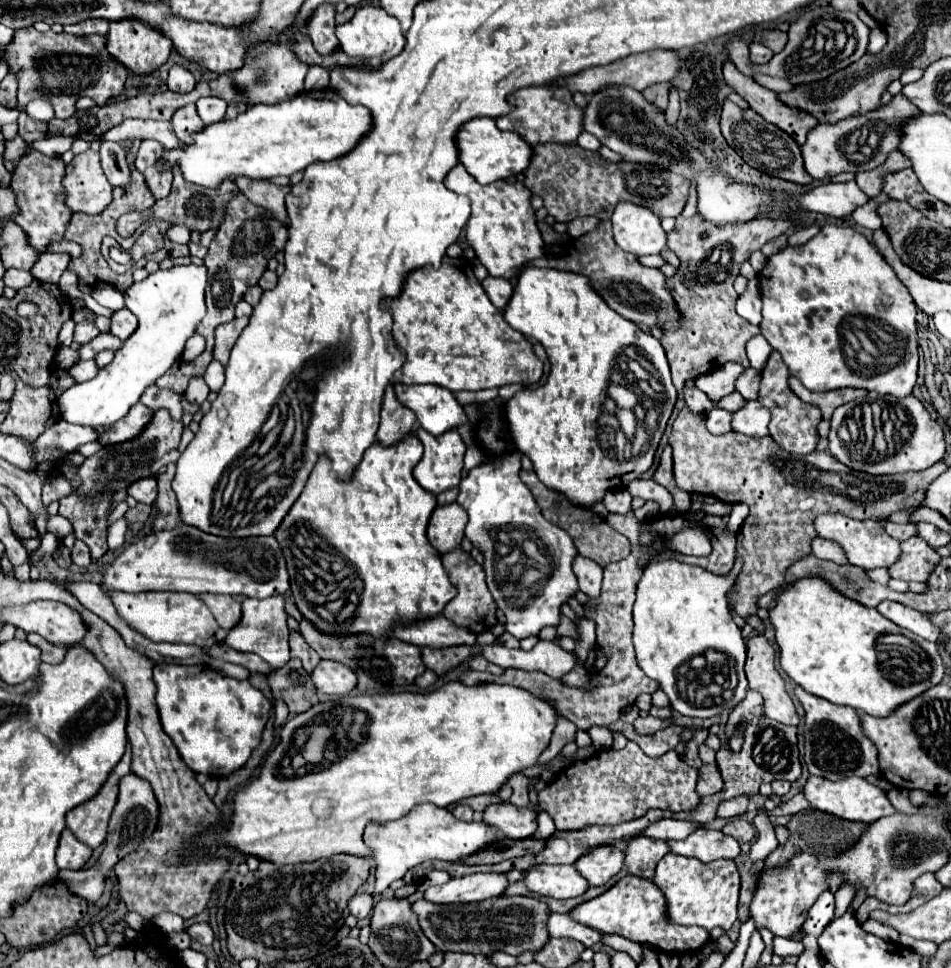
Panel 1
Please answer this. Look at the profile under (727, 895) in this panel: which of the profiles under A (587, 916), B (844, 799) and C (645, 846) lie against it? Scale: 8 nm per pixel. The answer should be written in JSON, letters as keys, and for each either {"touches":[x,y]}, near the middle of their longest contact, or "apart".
{"A":{"touches":[665,911]},"B":"apart","C":{"touches":[658,862]}}

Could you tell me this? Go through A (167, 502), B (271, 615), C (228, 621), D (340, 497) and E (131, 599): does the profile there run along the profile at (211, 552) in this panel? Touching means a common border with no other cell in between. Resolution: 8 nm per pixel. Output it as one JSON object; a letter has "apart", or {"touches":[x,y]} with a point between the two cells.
{"A":{"touches":[167,529]},"B":{"touches":[263,598]},"C":{"touches":[215,593]},"D":{"touches":[284,560]},"E":{"touches":[152,590]}}

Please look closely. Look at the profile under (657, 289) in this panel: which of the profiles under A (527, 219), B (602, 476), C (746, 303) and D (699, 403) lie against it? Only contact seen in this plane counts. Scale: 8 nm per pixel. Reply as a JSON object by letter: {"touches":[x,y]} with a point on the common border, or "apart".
{"A":{"touches":[534,258]},"B":{"touches":[591,285]},"C":"apart","D":"apart"}

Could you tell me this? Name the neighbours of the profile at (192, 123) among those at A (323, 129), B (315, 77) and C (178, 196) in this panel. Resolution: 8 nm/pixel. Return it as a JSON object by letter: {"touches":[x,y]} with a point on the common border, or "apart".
{"A":{"touches":[191,135]},"B":"apart","C":"apart"}

